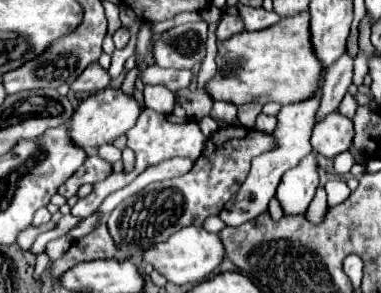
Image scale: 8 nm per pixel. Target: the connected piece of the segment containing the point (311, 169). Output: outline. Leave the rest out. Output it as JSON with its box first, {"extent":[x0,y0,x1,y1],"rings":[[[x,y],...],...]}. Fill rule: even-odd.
{"extent":[277,154,319,214],"rings":[[[307,154],[299,166],[291,168],[291,172],[283,174],[283,180],[277,188],[277,198],[285,210],[285,214],[301,214],[309,208],[309,202],[315,196],[319,186],[317,174],[317,154]]]}

